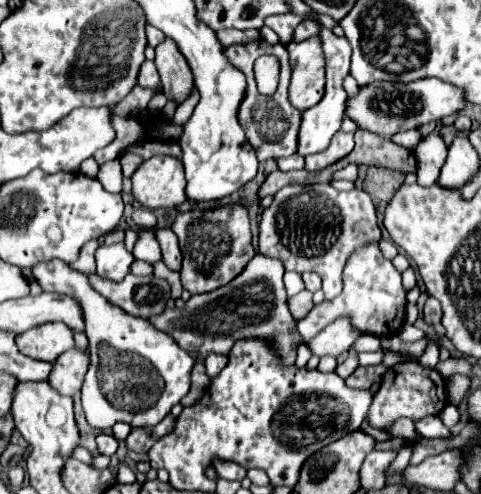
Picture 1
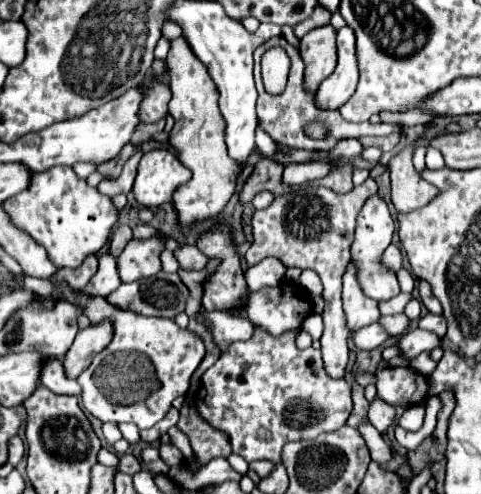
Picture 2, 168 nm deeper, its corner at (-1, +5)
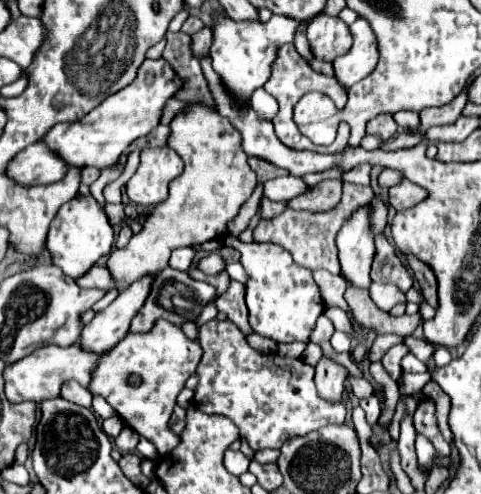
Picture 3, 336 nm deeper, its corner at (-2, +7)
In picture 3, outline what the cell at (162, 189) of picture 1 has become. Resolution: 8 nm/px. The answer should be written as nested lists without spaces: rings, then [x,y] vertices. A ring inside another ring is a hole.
[[[170,147],[144,149],[140,153],[140,167],[126,185],[132,203],[158,205],[168,197],[168,183],[182,173],[180,155]]]

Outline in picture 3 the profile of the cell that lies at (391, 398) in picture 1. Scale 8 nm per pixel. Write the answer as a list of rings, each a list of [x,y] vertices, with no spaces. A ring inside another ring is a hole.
[[[398,343],[398,345],[394,345],[392,349],[388,349],[386,355],[382,357],[384,369],[390,373],[390,377],[392,377],[394,381],[400,377],[400,371],[402,371],[400,361],[402,361],[402,357],[408,355],[408,353],[410,353],[410,349],[408,349],[404,343]]]

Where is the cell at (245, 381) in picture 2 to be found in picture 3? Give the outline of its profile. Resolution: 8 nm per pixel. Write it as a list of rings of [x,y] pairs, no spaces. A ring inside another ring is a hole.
[[[212,319],[200,325],[200,345],[204,355],[196,369],[196,409],[202,413],[218,413],[234,421],[240,435],[248,439],[254,451],[266,447],[280,449],[288,437],[302,437],[324,425],[344,423],[344,403],[328,403],[318,397],[314,387],[314,367],[302,359],[254,351],[232,321]]]

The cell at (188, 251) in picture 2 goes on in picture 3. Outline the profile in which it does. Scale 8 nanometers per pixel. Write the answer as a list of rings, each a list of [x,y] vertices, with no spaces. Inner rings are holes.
[[[210,253],[208,257],[200,259],[198,269],[200,269],[200,271],[204,271],[206,275],[218,275],[218,273],[222,273],[222,271],[226,269],[226,261],[224,261],[224,259],[220,259],[220,255]],[[220,261],[222,261],[222,263],[220,263]]]

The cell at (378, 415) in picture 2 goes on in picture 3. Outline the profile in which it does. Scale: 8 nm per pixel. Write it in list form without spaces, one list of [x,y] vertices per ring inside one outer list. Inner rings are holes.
[[[348,375],[346,383],[350,385],[352,393],[354,393],[356,397],[360,397],[360,399],[370,397],[370,395],[374,393],[374,387],[372,387],[372,385],[370,385],[370,383],[368,383],[364,377],[354,377],[354,375]]]

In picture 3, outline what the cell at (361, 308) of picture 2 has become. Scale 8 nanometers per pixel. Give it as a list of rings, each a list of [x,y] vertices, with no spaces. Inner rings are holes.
[[[370,205],[356,209],[348,221],[340,227],[336,237],[338,261],[342,275],[356,287],[370,287],[370,265],[374,259],[374,235],[370,223]]]

